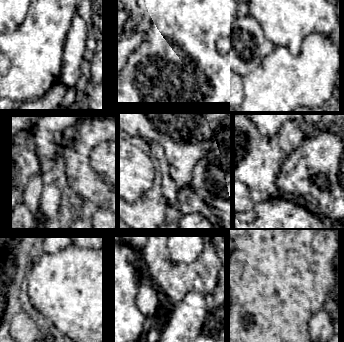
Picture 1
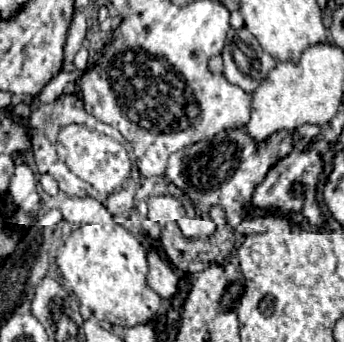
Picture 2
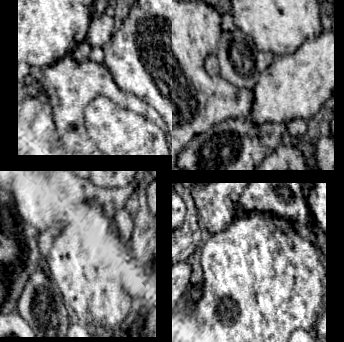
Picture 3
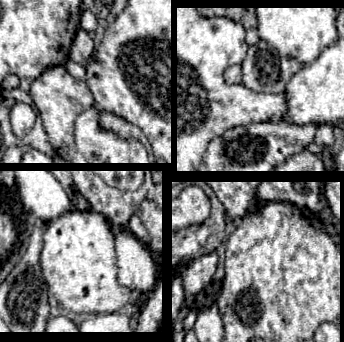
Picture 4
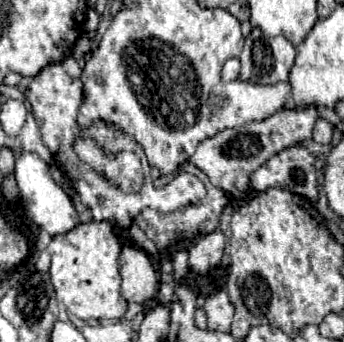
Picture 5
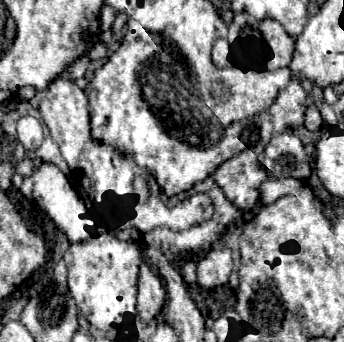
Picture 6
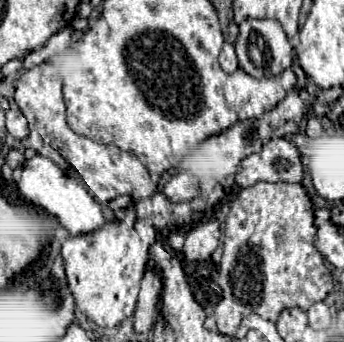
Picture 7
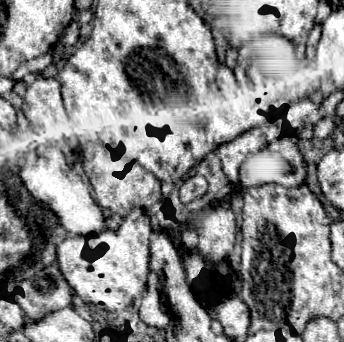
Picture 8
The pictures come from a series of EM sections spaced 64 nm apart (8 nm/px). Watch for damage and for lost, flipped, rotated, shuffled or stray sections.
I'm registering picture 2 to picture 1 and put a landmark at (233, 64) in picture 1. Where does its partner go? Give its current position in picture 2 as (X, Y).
(232, 78)

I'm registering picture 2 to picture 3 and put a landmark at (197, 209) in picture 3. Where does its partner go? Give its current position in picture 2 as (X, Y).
(201, 209)

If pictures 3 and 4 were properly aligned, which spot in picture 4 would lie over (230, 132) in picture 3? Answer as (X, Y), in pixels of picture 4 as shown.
(246, 136)

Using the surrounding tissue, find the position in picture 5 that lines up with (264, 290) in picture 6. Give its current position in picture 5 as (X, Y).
(254, 270)

